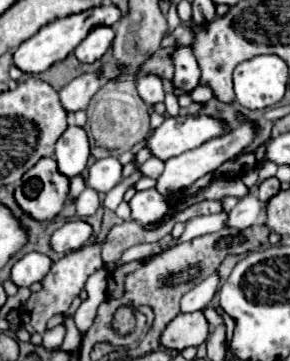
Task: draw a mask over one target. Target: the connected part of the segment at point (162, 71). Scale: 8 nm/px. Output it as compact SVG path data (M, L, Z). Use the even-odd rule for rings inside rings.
M171 47L167 49L159 49L141 69L141 75L147 75L147 73L155 73L159 77L167 77L171 79L173 75L173 67L171 67Z

